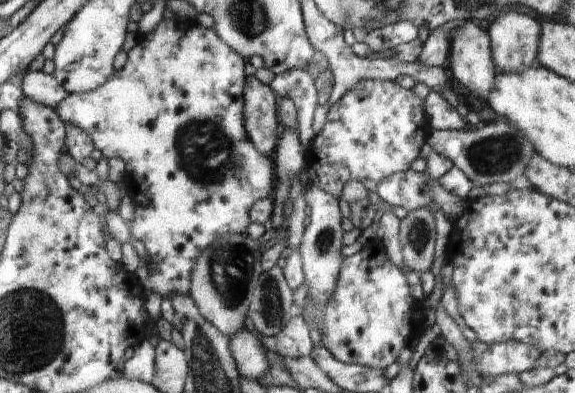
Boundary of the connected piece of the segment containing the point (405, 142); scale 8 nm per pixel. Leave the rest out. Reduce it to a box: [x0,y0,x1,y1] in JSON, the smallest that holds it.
[305,80,430,200]

